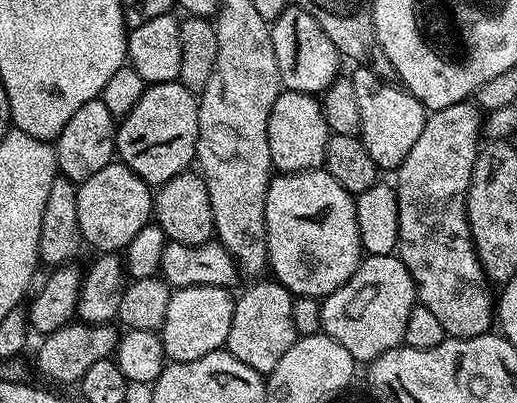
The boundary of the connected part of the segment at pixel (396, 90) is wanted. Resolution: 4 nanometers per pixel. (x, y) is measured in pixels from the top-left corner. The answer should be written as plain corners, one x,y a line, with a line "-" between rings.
357,66
355,70
356,72
351,72
350,78
358,97
358,113
362,113
359,137
363,140
366,153
381,172
395,172
402,161
406,161
406,153
410,153
414,141
418,141
422,134
426,108
403,86
380,79
378,73
368,67

